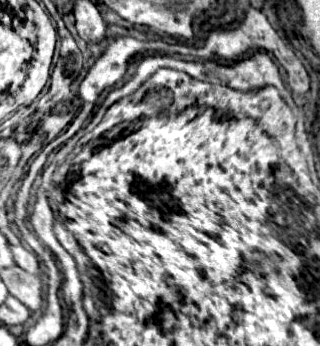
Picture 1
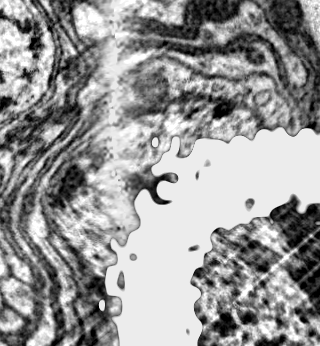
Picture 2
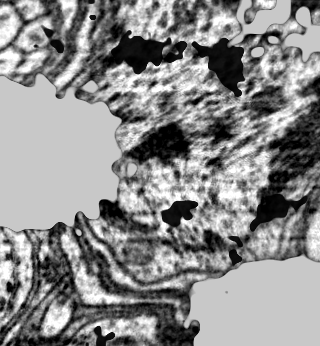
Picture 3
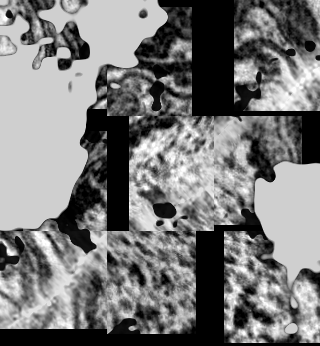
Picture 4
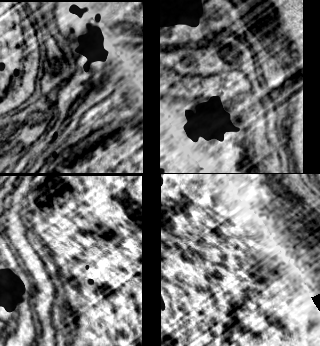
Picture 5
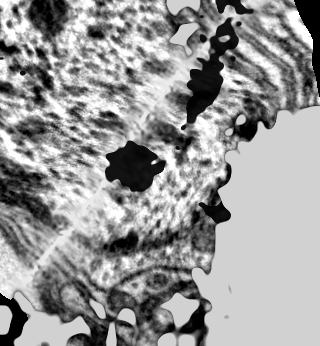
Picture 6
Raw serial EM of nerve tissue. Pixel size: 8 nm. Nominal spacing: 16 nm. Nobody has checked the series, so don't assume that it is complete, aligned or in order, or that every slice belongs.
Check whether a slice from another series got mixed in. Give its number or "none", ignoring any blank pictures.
none

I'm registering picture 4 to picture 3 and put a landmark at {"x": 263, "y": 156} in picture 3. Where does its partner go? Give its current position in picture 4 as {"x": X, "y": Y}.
{"x": 248, "y": 195}

